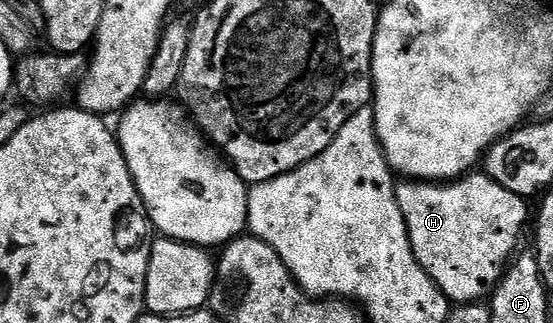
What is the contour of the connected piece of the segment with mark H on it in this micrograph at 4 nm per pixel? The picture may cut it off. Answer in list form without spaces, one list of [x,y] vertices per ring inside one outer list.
[[[473,171],[448,183],[402,180],[397,185],[397,202],[403,211],[403,219],[407,223],[407,231],[411,239],[411,251],[415,251],[417,264],[423,267],[423,271],[427,271],[427,275],[441,288],[443,295],[453,303],[477,303],[490,296],[491,287],[496,286],[497,282],[501,280],[502,275],[505,274],[506,265],[509,264],[518,250],[517,244],[521,241],[521,232],[525,229],[525,223],[528,219],[530,222],[531,219],[531,209],[525,206],[528,205],[526,198],[515,195],[515,191],[507,191],[507,187],[499,187],[499,183],[495,183],[495,179],[488,177],[484,171]]]

